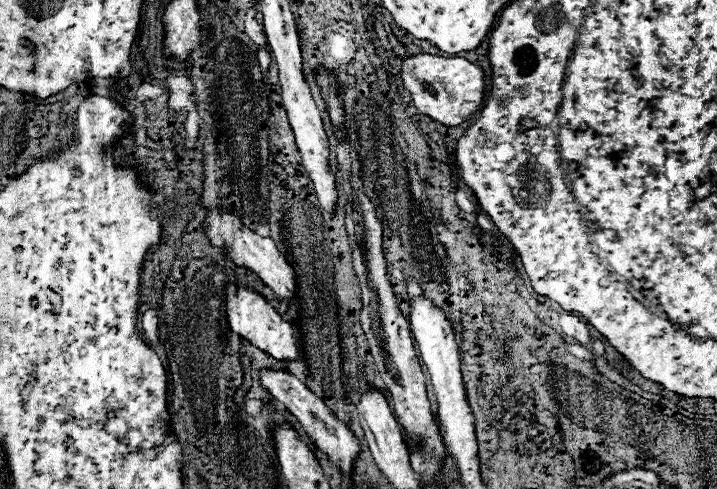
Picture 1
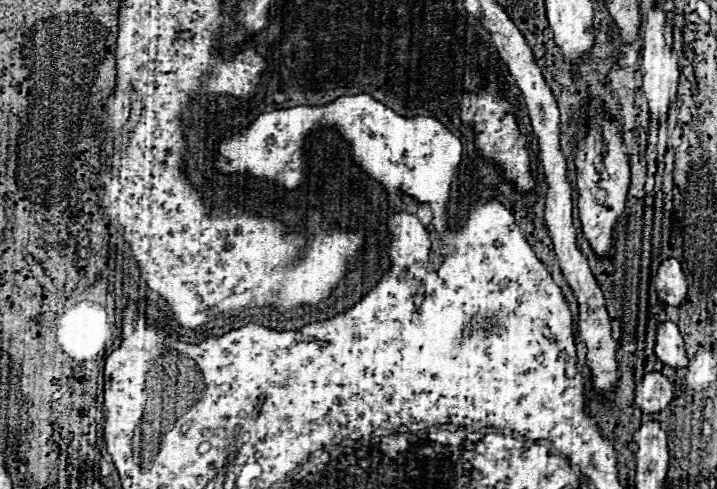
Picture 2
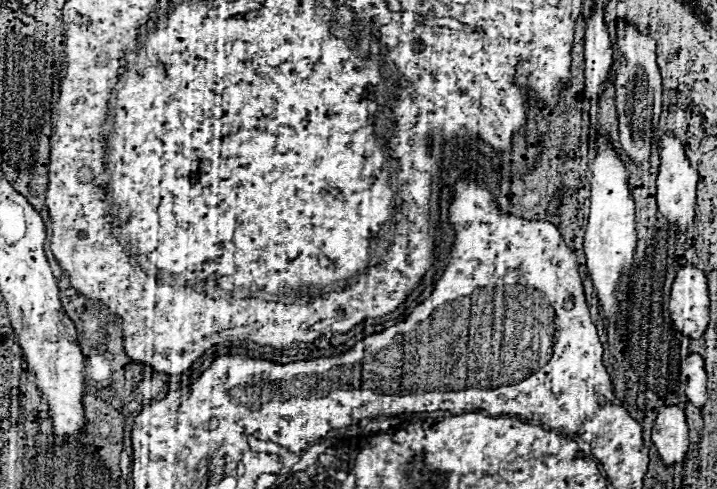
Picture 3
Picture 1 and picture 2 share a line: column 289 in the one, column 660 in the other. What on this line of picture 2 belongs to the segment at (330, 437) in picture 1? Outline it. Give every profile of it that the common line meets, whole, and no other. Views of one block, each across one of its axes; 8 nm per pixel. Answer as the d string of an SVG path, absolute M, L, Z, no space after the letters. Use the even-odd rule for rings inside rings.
M660 372L644 374L644 378L636 384L636 404L648 414L664 410L672 396L672 382Z

